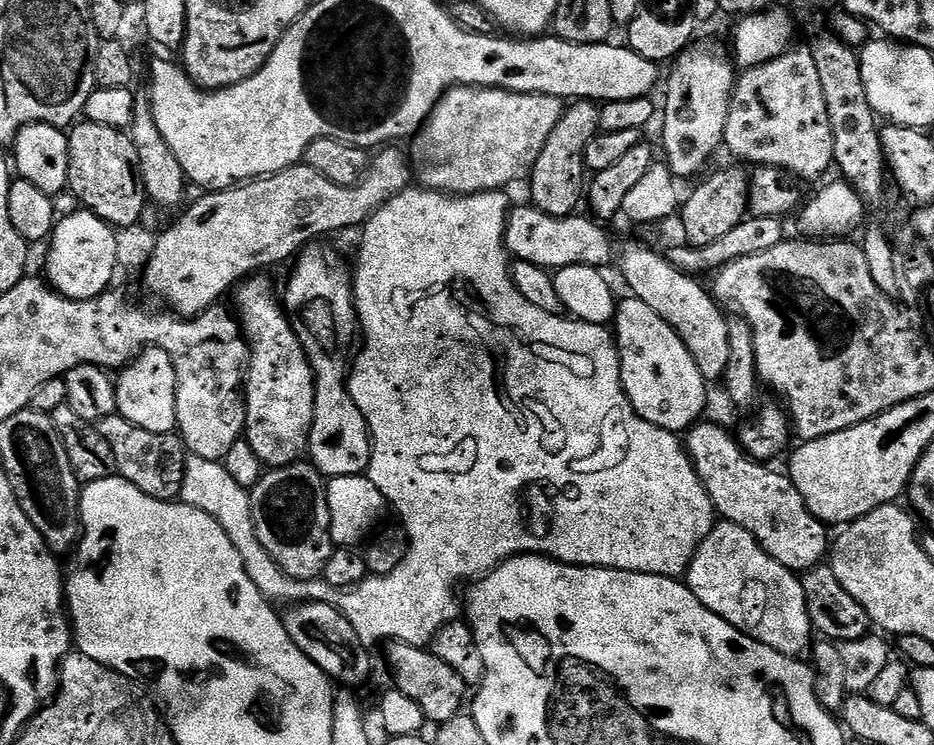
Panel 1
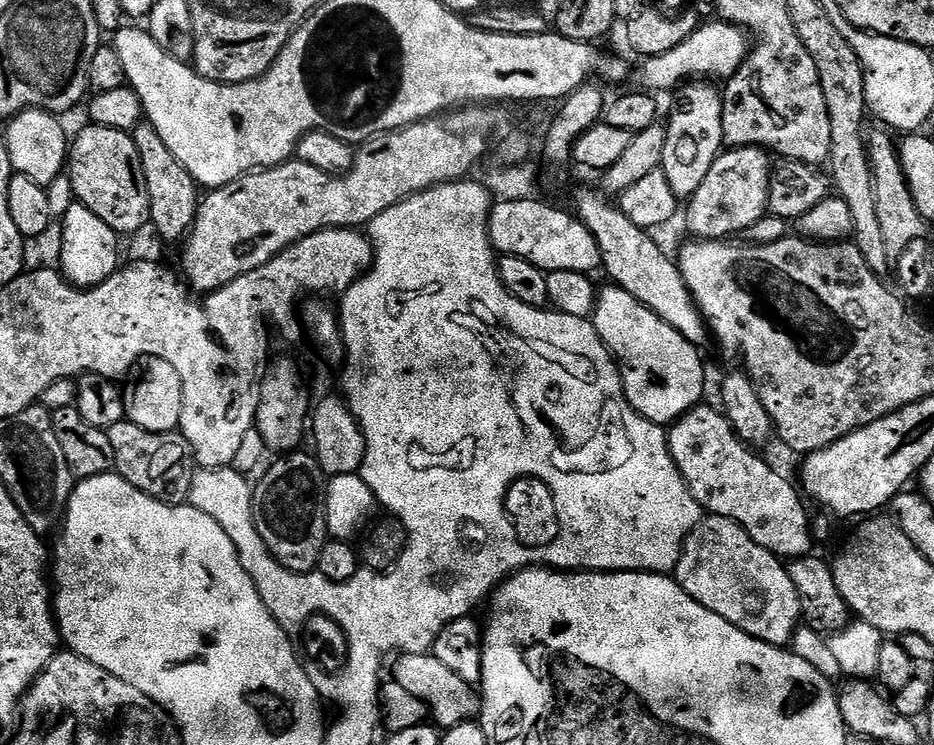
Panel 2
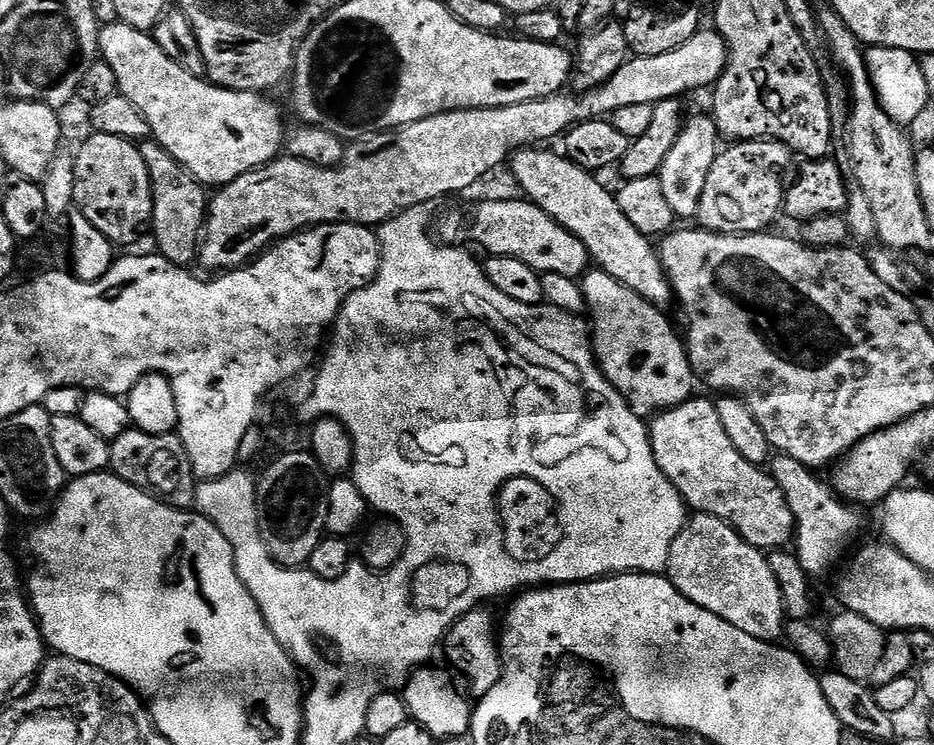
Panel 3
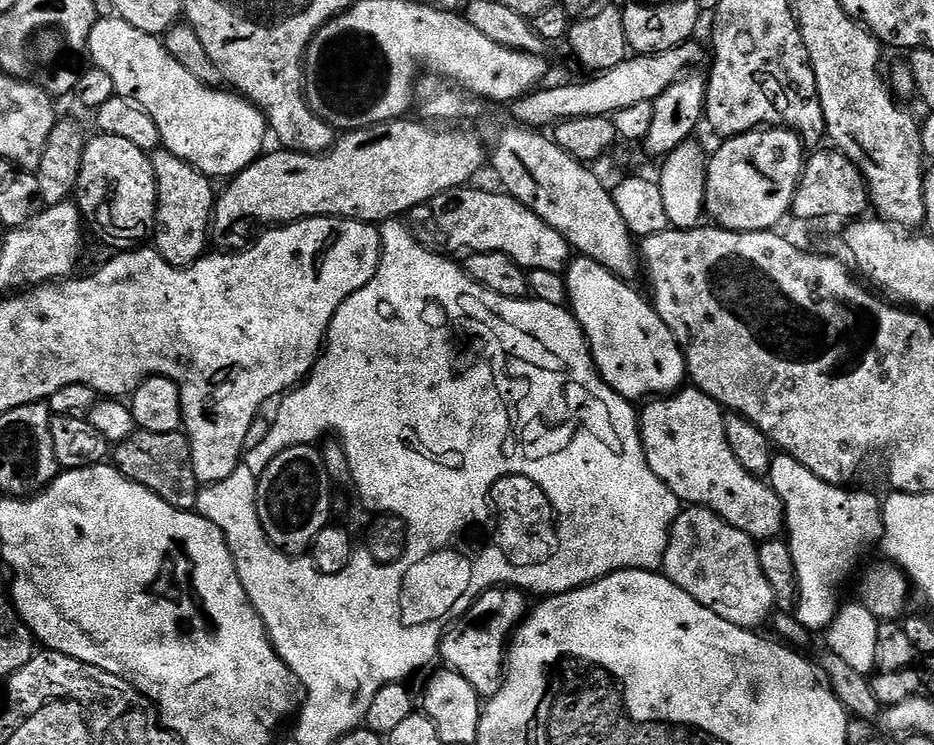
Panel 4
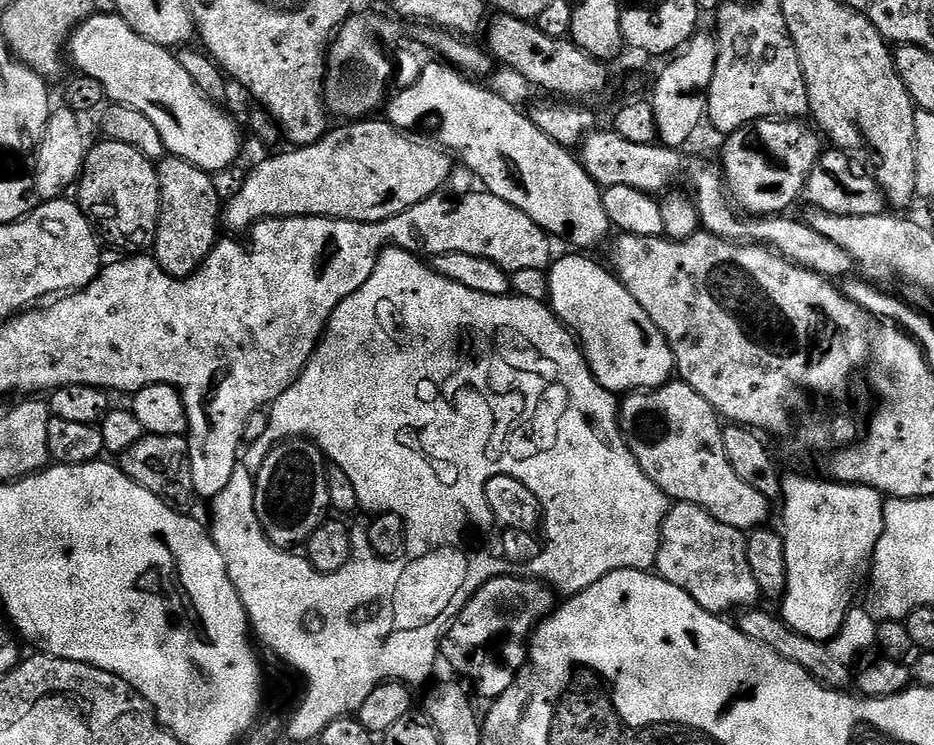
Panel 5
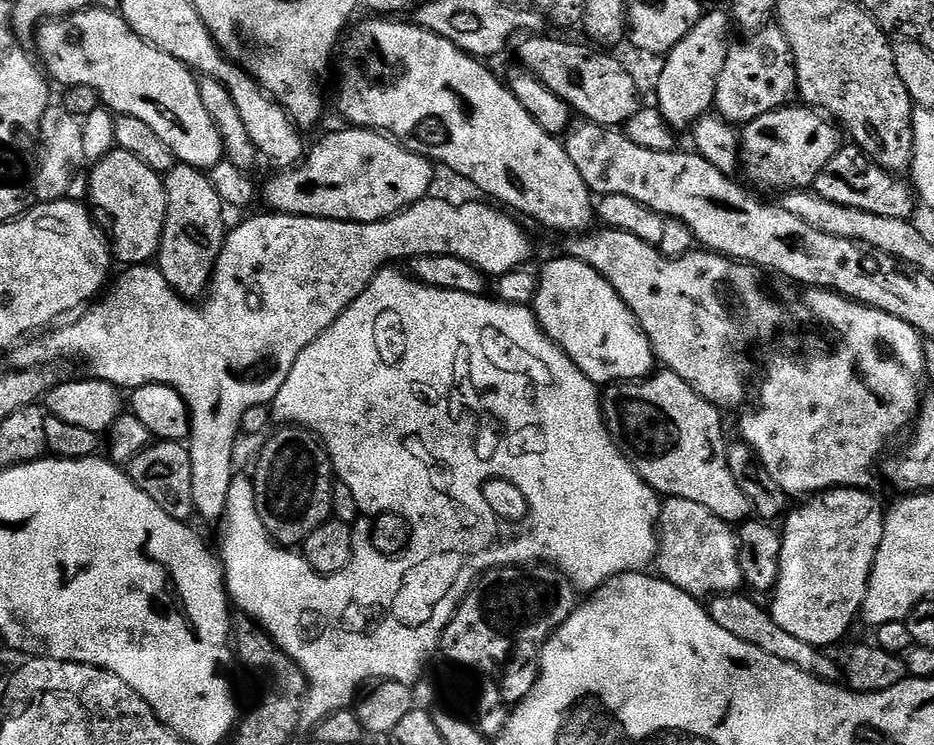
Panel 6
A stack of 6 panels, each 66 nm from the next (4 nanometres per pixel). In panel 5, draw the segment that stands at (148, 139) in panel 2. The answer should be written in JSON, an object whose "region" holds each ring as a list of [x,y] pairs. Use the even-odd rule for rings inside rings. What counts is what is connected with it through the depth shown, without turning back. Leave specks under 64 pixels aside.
{"region":[[[165,155],[156,164],[160,179],[160,217],[154,259],[166,274],[184,280],[199,272],[222,232],[222,196],[211,175],[180,156]]]}

